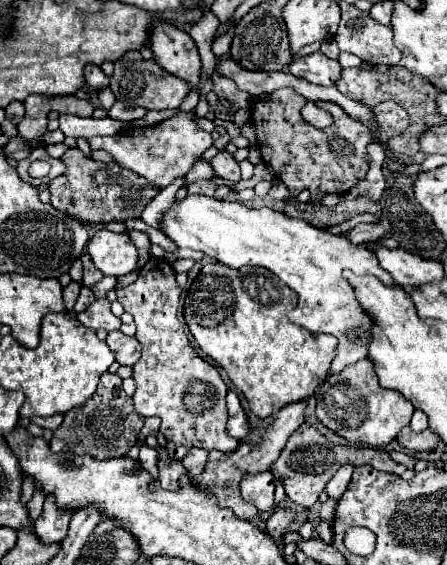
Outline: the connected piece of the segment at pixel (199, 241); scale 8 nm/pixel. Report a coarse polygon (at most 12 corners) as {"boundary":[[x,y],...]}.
{"boundary":[[186,195],[176,243],[298,293],[290,321],[338,339],[328,377],[368,357],[370,321],[342,277],[360,245],[270,207]]}

